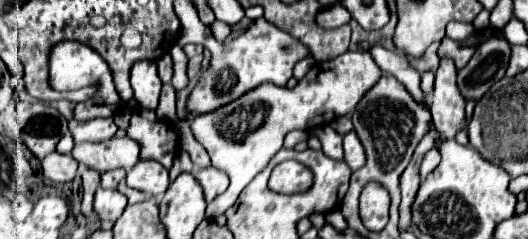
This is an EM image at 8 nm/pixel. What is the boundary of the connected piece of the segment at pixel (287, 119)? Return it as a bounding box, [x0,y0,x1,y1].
[191,51,381,218]

